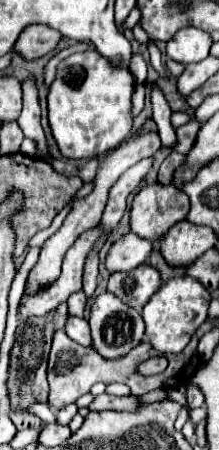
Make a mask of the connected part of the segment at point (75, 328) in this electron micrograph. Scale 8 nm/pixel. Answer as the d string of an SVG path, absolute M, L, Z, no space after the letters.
M69 315L67 323L65 323L65 333L67 333L73 341L77 341L79 345L83 345L83 347L89 347L89 345L91 345L89 325L87 325L87 321L85 321L83 317L73 317L73 315Z

